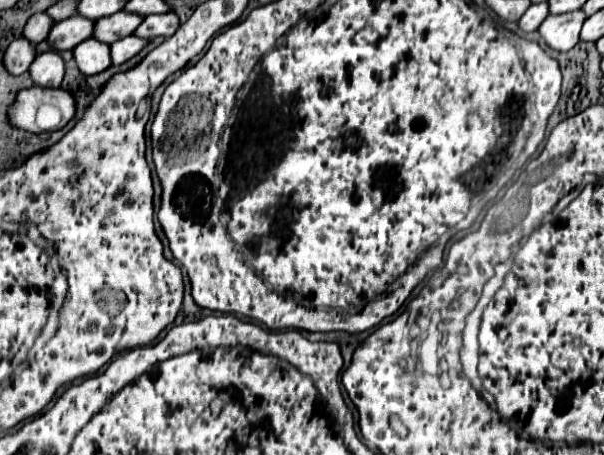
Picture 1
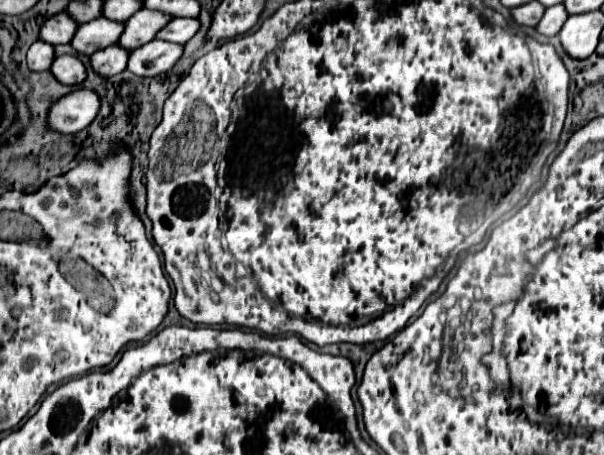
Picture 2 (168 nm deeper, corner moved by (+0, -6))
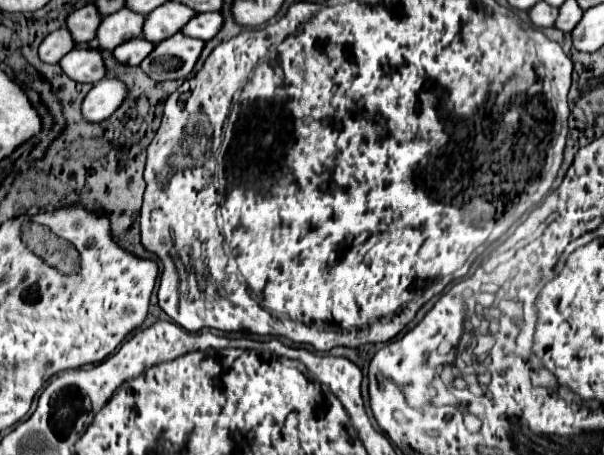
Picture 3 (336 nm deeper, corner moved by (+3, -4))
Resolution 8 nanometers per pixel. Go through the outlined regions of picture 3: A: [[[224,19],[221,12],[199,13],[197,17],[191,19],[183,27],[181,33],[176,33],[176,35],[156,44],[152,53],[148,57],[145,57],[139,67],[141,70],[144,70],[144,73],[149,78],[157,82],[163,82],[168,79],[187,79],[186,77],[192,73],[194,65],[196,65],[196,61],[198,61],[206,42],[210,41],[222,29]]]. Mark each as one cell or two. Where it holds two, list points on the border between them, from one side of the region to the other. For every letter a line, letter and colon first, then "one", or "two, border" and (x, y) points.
A: two, border (182, 32), (194, 37), (206, 41)

